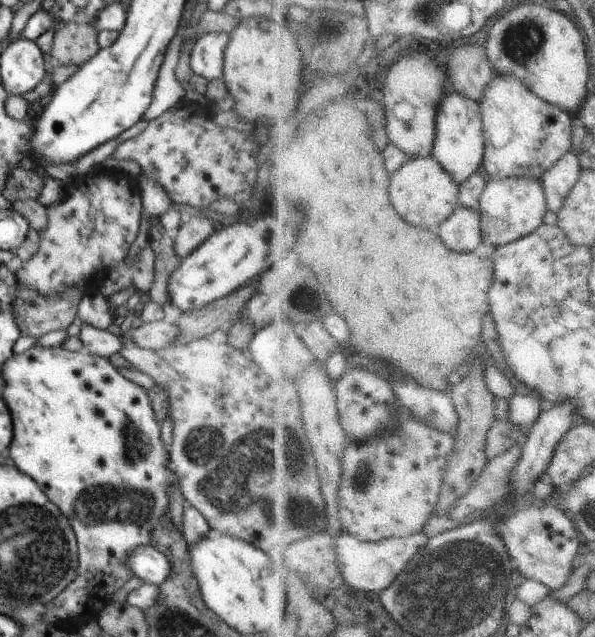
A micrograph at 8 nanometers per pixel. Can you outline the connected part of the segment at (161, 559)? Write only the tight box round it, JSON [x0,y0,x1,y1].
[127,545,172,586]

